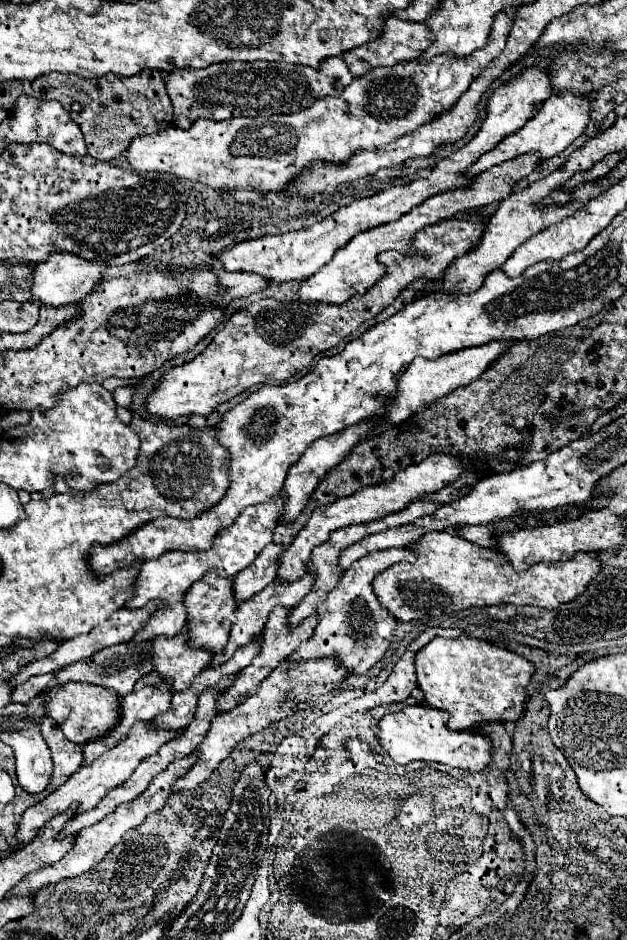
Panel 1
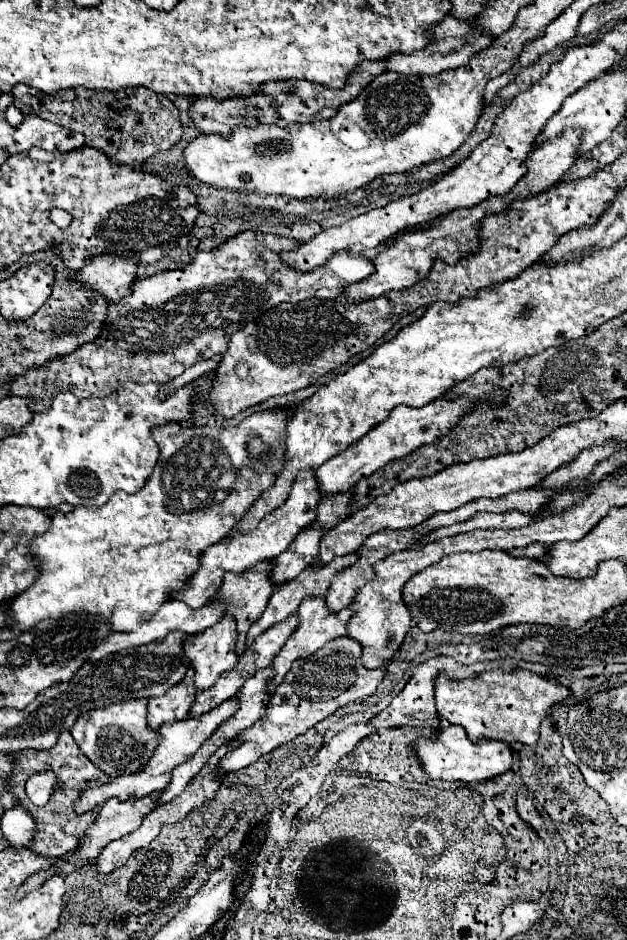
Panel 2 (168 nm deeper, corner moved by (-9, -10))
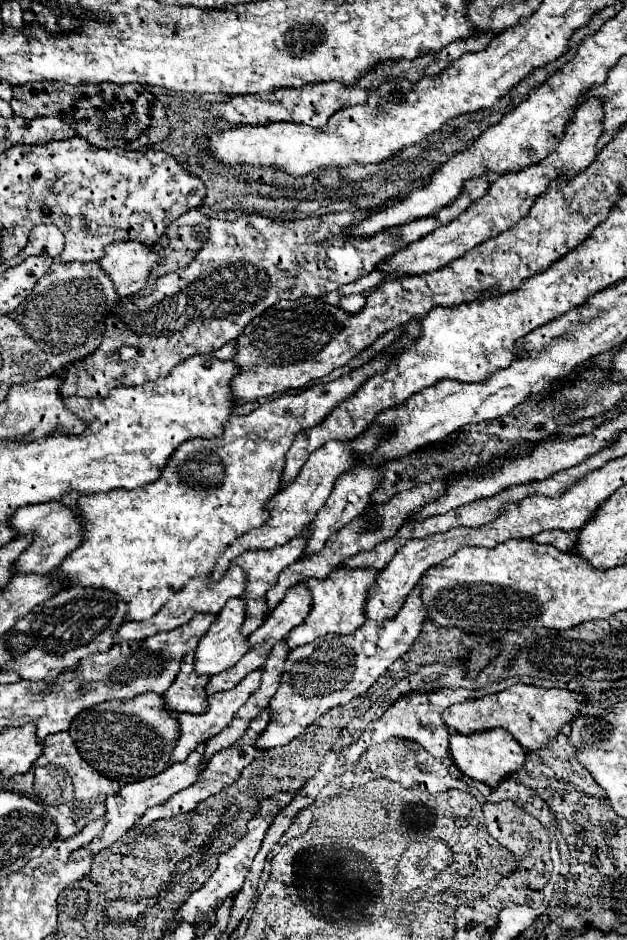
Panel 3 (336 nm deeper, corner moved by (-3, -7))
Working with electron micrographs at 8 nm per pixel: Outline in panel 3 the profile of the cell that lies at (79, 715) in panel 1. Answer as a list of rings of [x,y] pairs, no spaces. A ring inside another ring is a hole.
[[[142,693],[126,701],[108,701],[78,713],[68,729],[74,745],[84,761],[88,761],[104,777],[120,785],[140,781],[162,773],[178,739],[178,723],[174,713],[164,711],[164,699],[156,693]]]

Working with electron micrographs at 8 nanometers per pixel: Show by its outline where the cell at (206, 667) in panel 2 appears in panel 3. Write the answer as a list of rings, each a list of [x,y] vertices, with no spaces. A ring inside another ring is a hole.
[[[230,599],[222,607],[222,611],[216,615],[216,621],[210,625],[210,629],[206,631],[206,635],[200,639],[200,643],[196,647],[196,655],[194,655],[196,673],[212,677],[212,675],[218,675],[218,673],[230,669],[232,665],[236,665],[236,661],[248,651],[248,641],[246,641],[246,637],[240,635],[242,621],[244,621],[244,601]]]

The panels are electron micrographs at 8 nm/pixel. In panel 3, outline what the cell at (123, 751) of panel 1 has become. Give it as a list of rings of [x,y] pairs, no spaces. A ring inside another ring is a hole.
[[[256,669],[256,671],[248,673],[234,689],[230,689],[230,691],[220,691],[220,693],[212,695],[212,697],[208,699],[208,709],[206,709],[206,713],[202,713],[202,715],[180,713],[180,715],[178,715],[180,737],[178,737],[178,741],[176,741],[176,747],[174,747],[172,753],[170,753],[170,765],[184,761],[200,743],[204,743],[204,741],[208,741],[210,737],[214,737],[216,733],[220,733],[220,731],[232,721],[232,717],[234,717],[236,711],[246,703],[246,699],[250,697],[250,693],[254,693],[254,691],[258,689],[258,685],[260,685],[260,671],[262,671],[262,669]]]

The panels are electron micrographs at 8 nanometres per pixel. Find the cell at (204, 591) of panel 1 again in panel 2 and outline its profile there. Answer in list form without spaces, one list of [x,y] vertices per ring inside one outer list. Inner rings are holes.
[[[262,560],[260,564],[256,564],[254,568],[242,572],[242,574],[226,572],[222,588],[214,598],[214,600],[230,602],[226,606],[226,612],[238,620],[238,628],[242,632],[242,636],[240,636],[242,652],[246,650],[248,628],[264,612],[264,608],[274,592],[272,564],[274,564],[274,560]]]

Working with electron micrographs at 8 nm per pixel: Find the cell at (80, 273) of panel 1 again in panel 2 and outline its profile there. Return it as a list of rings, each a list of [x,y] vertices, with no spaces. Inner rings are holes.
[[[102,254],[86,262],[86,266],[78,272],[78,282],[104,294],[108,300],[118,302],[132,292],[136,268],[138,260],[134,258]]]

